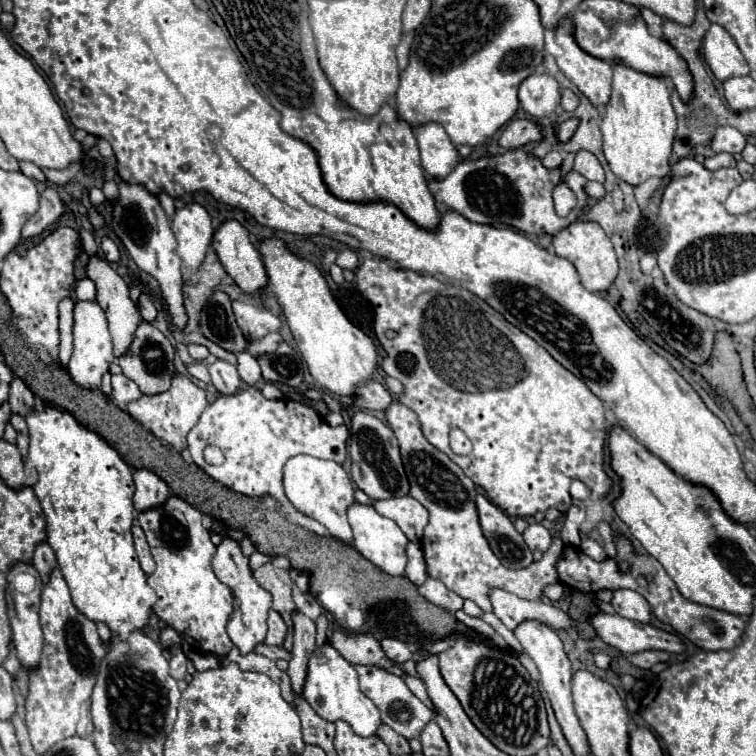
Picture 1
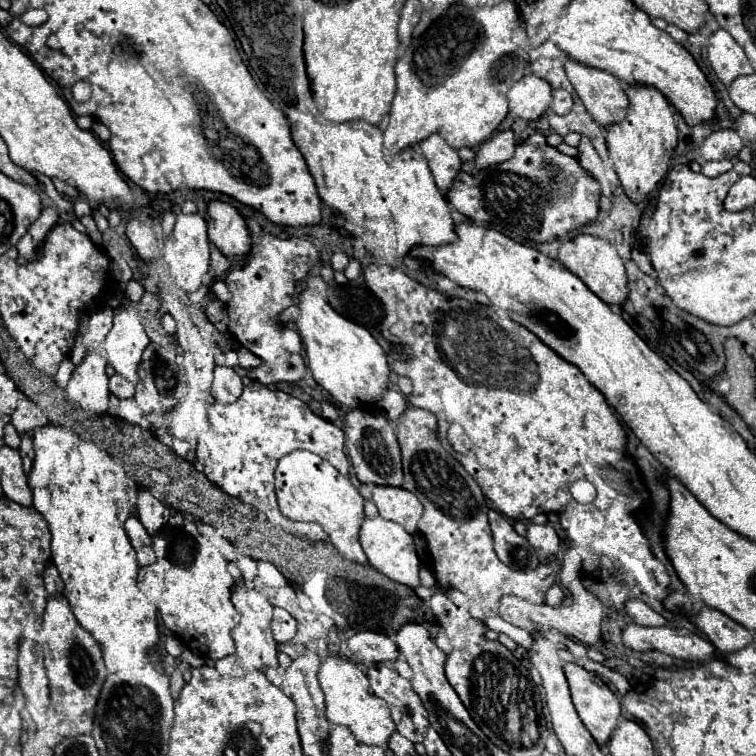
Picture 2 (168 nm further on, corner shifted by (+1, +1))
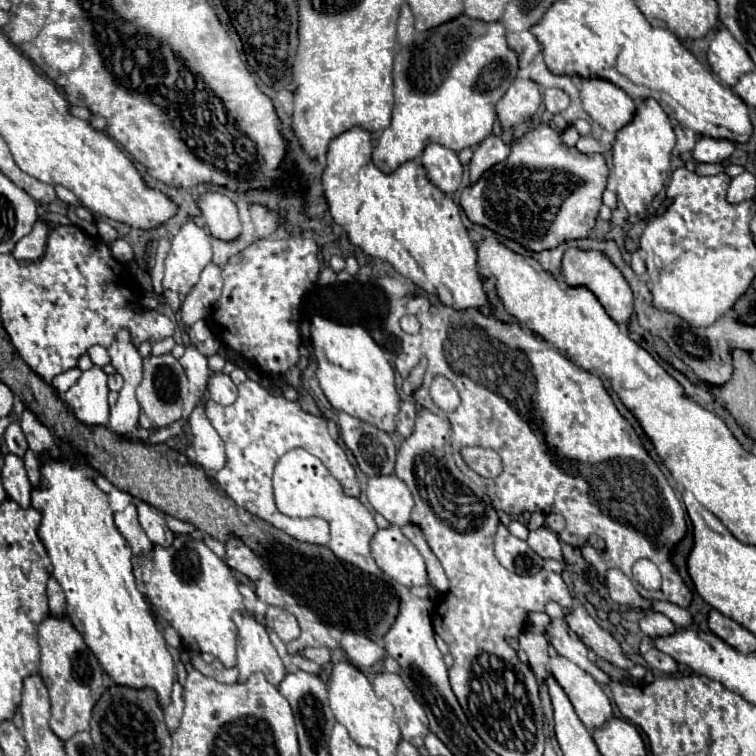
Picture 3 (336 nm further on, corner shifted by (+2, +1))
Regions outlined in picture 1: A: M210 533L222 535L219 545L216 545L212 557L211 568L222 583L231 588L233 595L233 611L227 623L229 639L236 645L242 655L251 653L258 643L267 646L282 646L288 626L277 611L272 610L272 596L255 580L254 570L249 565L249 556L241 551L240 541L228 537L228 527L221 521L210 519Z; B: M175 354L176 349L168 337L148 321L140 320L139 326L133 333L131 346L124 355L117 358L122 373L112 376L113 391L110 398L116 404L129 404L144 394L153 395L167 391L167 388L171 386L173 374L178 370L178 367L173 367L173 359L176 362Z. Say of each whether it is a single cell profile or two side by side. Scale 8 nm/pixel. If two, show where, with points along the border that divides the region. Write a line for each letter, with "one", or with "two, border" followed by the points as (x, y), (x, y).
A: two, border (271, 610), (267, 613), (267, 628), (263, 639), (264, 642)
B: two, border (122, 374), (130, 378), (143, 394)

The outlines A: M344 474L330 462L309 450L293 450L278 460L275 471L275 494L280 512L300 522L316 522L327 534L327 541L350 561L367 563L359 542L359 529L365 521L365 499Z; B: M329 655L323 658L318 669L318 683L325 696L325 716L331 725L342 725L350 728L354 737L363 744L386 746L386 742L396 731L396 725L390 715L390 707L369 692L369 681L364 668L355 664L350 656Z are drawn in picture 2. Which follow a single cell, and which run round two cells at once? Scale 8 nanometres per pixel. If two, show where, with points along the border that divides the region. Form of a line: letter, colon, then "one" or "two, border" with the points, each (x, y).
A: one
B: one

